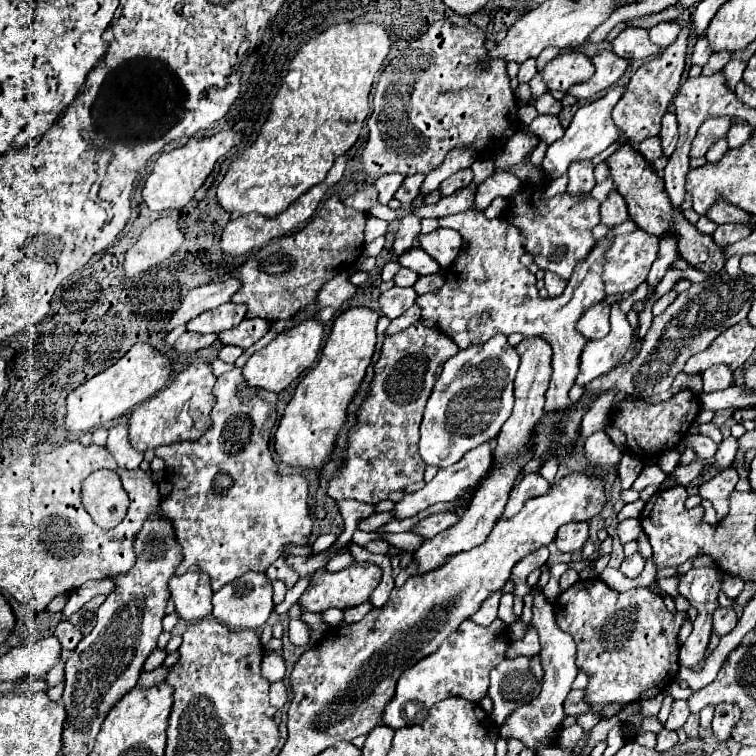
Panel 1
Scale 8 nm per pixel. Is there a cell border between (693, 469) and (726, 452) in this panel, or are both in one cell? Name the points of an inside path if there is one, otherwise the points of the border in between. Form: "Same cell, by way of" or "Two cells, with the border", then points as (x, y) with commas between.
Two cells, with the border (700, 475), (702, 473), (702, 470), (707, 465), (713, 464), (715, 462), (714, 457)

